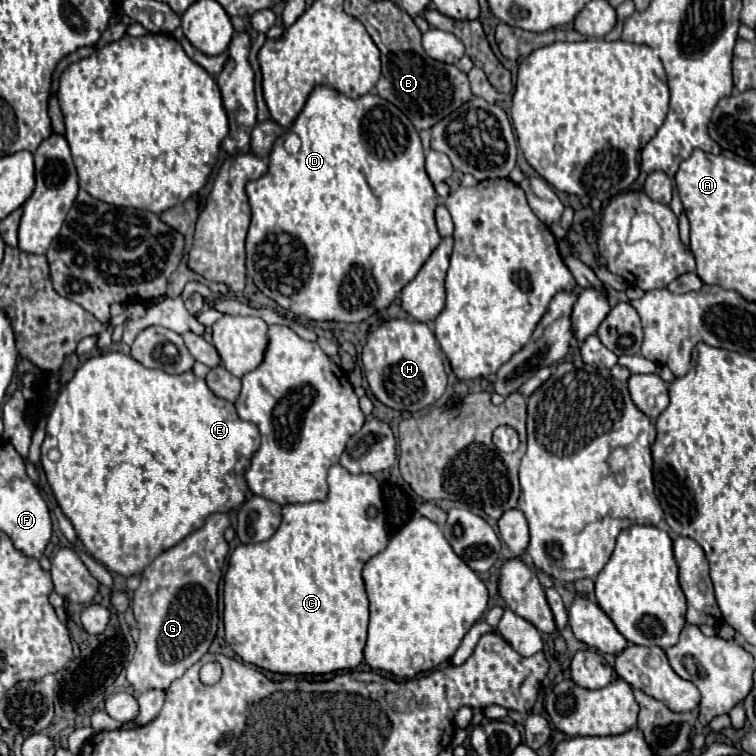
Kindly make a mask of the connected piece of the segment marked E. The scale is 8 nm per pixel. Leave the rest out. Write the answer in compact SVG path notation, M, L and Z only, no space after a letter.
M105 352L101 356L87 358L73 374L73 378L61 388L57 394L55 406L47 418L47 434L41 444L41 466L45 470L47 482L51 486L51 492L63 510L63 514L71 520L79 540L83 542L85 550L107 570L117 572L121 576L141 574L147 564L151 564L161 552L173 548L179 544L187 534L195 532L203 526L205 518L213 512L231 512L245 500L247 484L245 484L245 470L249 468L251 454L259 448L259 432L257 426L251 422L245 422L237 416L235 406L219 396L215 396L203 378L197 378L193 372L183 374L167 374L163 370L145 368L131 356L125 356L121 352Z

